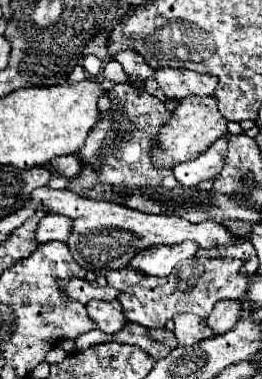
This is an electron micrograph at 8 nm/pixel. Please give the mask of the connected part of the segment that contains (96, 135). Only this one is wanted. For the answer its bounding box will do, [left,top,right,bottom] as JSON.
[67,83,177,201]

